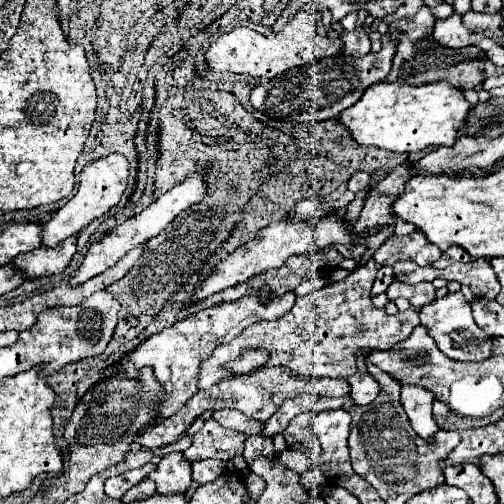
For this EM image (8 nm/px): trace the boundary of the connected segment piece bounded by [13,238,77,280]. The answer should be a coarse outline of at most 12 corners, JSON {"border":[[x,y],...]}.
{"border":[[77,238],[55,248],[19,254],[13,266],[25,280],[53,276],[67,268]]}

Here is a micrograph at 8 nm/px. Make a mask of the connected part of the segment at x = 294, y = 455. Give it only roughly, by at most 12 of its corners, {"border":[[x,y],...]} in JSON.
{"border":[[285,450],[277,458],[293,472],[302,474],[313,464],[303,452]]}

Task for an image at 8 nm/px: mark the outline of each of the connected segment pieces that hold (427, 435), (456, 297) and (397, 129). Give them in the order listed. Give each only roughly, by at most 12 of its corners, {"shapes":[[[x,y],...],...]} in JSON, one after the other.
{"shapes":[[[401,386],[401,404],[419,438],[431,442],[439,426],[435,396],[421,386]],[[461,292],[419,316],[451,360],[491,356],[491,338],[475,324]],[[377,82],[339,122],[363,146],[455,144],[471,104],[449,82]]]}

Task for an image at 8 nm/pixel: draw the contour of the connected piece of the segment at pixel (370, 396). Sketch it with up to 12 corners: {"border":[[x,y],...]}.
{"border":[[353,374],[351,398],[355,404],[369,404],[379,394],[371,374]]}

